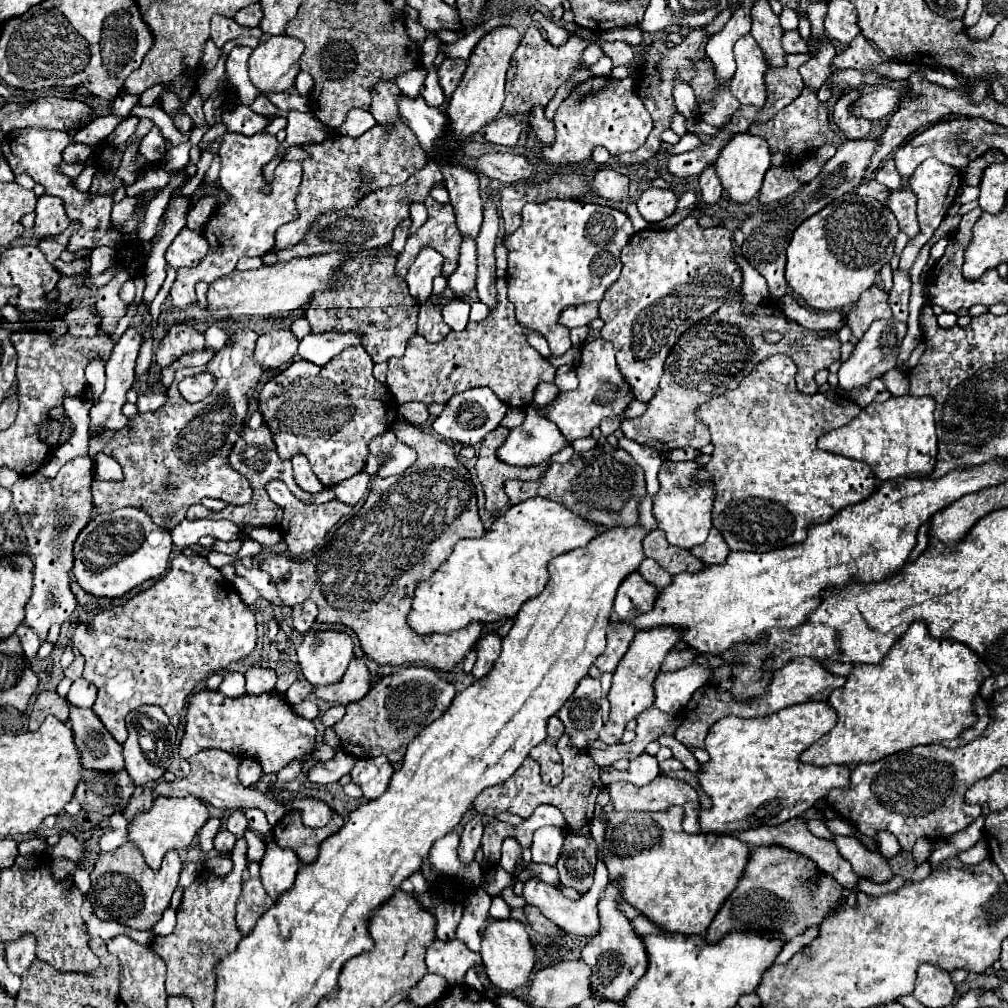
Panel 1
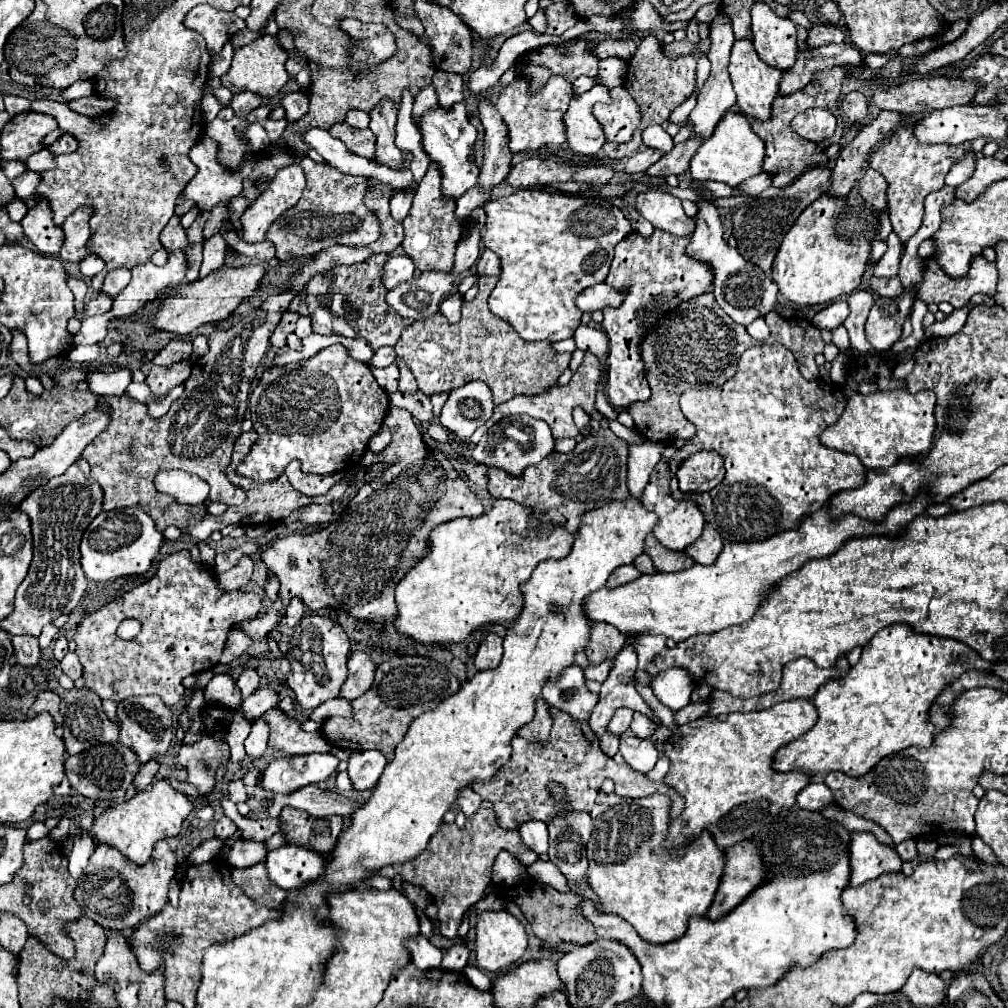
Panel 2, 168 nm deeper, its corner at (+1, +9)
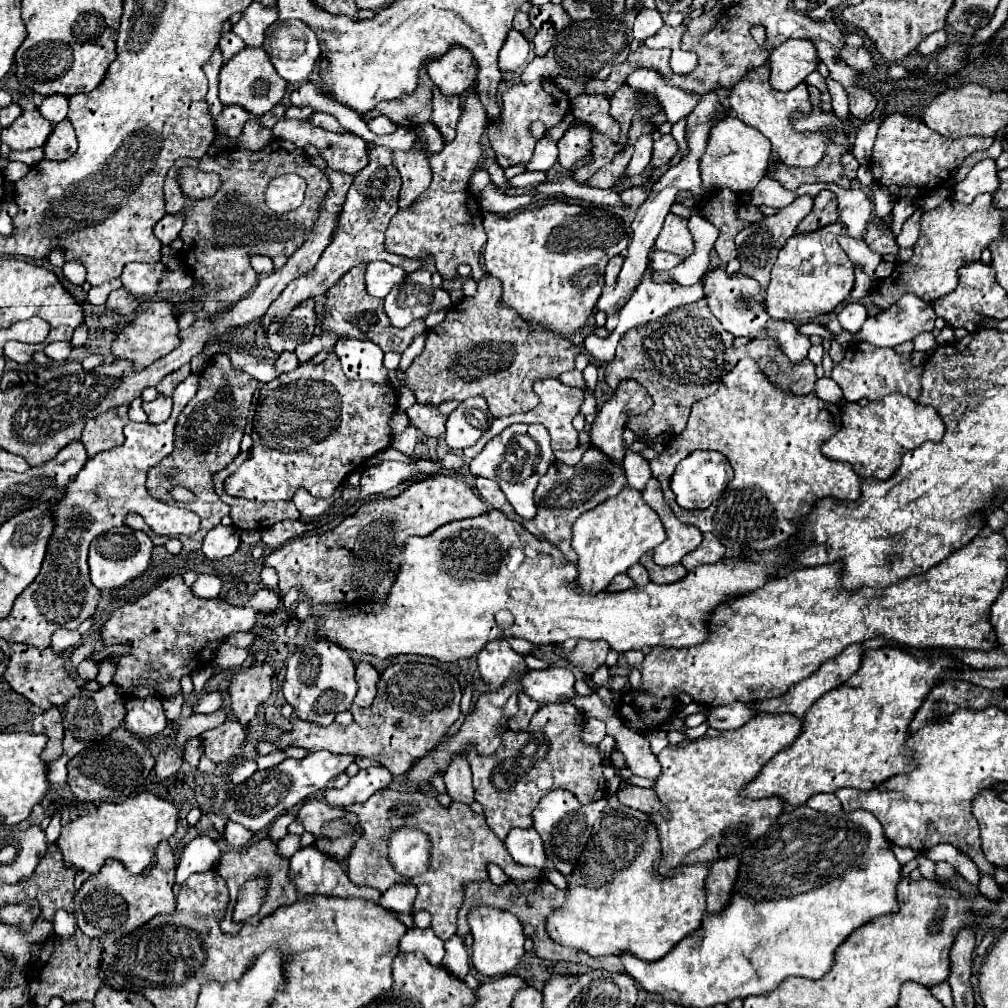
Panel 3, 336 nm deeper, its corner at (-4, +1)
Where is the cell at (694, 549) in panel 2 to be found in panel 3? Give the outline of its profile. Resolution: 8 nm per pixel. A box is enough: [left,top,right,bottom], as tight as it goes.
[682,535,726,571]

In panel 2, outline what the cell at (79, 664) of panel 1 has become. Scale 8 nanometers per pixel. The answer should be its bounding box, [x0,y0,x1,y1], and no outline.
[61,653,83,679]

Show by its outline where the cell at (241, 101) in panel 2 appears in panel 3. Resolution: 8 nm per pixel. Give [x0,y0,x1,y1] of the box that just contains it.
[216,105,250,139]

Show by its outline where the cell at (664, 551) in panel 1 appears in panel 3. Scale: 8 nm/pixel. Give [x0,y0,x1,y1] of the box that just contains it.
[640,551,688,583]

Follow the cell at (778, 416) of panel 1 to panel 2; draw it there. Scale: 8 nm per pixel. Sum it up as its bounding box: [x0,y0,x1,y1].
[669,343,865,541]

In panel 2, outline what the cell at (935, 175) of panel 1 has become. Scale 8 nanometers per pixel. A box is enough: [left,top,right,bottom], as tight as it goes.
[869,121,985,243]

